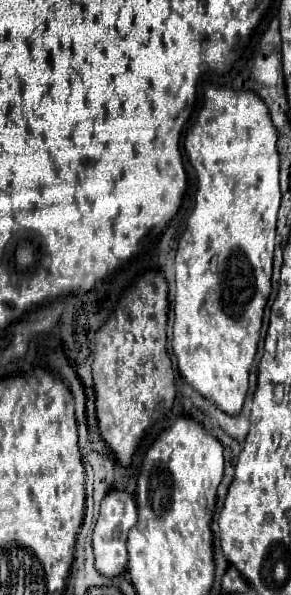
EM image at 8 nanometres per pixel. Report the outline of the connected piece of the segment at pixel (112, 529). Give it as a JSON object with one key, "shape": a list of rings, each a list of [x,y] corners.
{"shape":[[[111,490],[105,494],[99,510],[99,518],[93,530],[93,554],[95,554],[95,568],[103,576],[119,576],[127,568],[127,532],[137,522],[137,508],[135,498],[123,490]]]}

